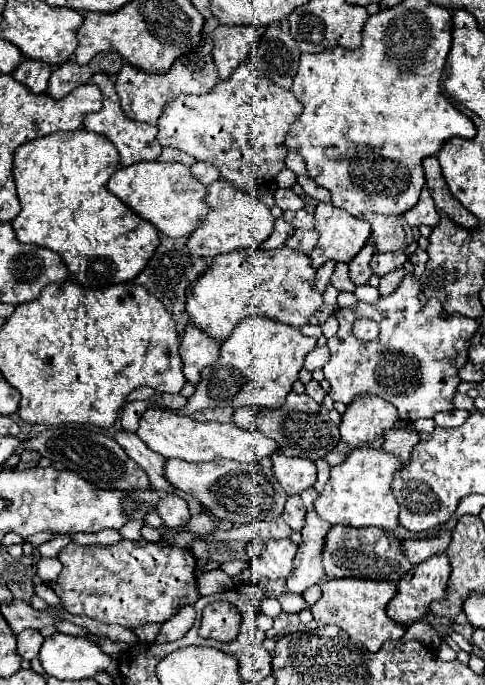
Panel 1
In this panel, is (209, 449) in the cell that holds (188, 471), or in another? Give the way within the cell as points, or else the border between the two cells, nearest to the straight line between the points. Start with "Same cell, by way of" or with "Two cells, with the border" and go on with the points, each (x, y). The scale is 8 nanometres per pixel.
Two cells, with the border (166, 459), (181, 459), (187, 462), (196, 463), (210, 462), (215, 461), (216, 459), (229, 459), (237, 462), (242, 462), (245, 464), (254, 464)

